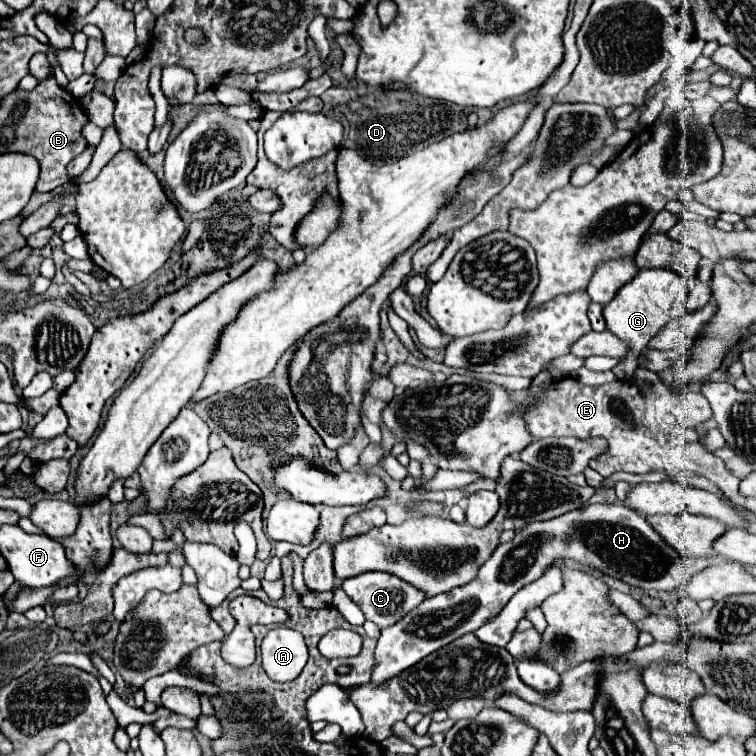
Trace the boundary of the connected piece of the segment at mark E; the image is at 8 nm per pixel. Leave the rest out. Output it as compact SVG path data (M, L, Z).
M564 378L552 382L552 386L546 390L546 398L538 402L532 408L532 412L528 412L526 422L536 438L548 438L548 436L606 438L610 450L590 462L590 468L606 478L620 470L632 474L662 470L656 432L648 428L644 414L646 414L646 402L640 388L634 382L614 380L602 386L584 386L576 378Z

